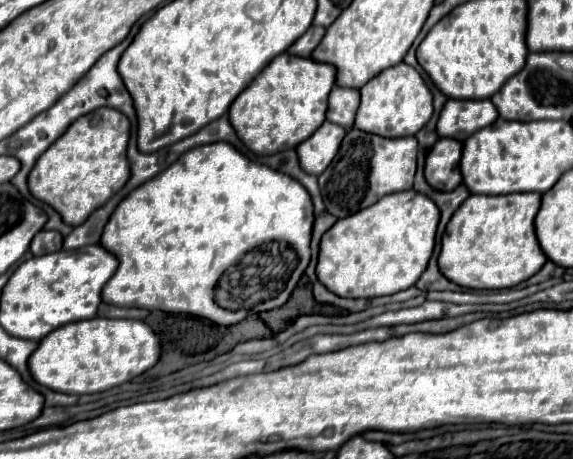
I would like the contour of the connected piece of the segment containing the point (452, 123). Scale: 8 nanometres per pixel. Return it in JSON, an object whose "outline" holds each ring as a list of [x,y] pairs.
{"outline":[[[448,100],[436,130],[442,138],[458,138],[464,142],[470,134],[482,130],[496,118],[498,110],[490,100]]]}

